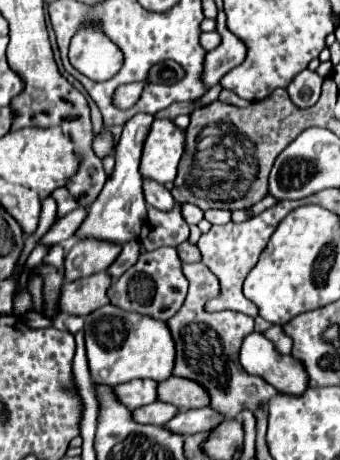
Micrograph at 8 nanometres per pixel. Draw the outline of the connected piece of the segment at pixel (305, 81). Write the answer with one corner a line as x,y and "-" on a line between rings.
309,69
301,71
299,75
295,75
295,79
287,87
291,101
301,109
315,105
321,95
321,83
323,83
323,79
317,73
313,73

